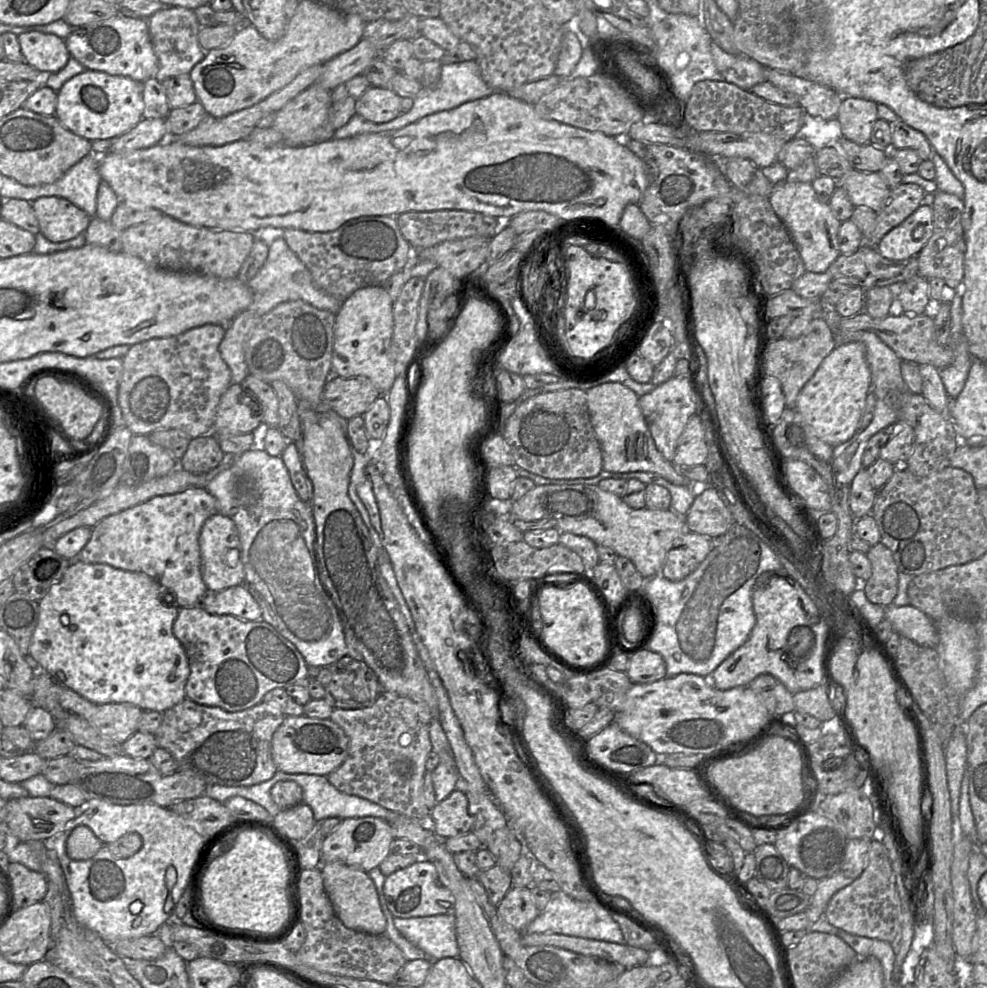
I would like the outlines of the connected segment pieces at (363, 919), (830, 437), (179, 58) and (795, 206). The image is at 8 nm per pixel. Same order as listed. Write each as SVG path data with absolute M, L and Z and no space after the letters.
M340 861L322 862L319 868L325 891L344 926L370 935L385 934L386 918L380 907L375 884L368 873Z
M860 342L838 343L800 391L795 410L817 437L835 447L859 431L859 422L870 391L871 371L864 345Z
M165 7L147 20L151 43L157 57L157 72L154 78L161 83L175 76L189 76L192 68L206 54L198 42L201 26L194 11L183 7Z
M784 181L774 185L773 191L769 197L771 206L777 216L784 223L790 233L799 254L803 260L807 272L824 273L830 265L839 257L838 232L841 222L833 215L829 204L818 200L817 195L811 183L787 182Z

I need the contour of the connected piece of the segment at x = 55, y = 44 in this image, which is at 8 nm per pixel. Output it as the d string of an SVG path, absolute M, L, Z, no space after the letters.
M30 31L17 37L24 62L42 74L60 71L71 57L65 40L54 34Z

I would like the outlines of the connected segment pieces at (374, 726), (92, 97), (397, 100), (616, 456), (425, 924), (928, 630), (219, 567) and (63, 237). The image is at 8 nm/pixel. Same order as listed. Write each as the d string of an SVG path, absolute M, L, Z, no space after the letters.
M382 693L373 705L359 709L333 709L330 717L349 738L348 754L344 762L332 771L328 781L339 791L365 798L384 808L429 823L431 810L422 795L422 781L426 773L425 761L432 751L429 725L432 712L427 704L405 696Z
M86 69L65 82L56 93L54 116L67 130L90 142L117 138L143 118L143 82L124 76Z
M369 87L357 99L356 114L374 123L386 123L400 113L401 97L385 87Z
M608 382L586 391L591 425L602 452L603 470L613 473L651 472L675 485L692 482L658 451L639 406L639 397L619 382Z
M453 914L394 917L393 923L404 938L428 955L430 961L459 957Z
M912 605L885 607L885 619L899 635L905 636L919 645L935 647L939 637L934 621Z
M216 513L202 526L199 535L201 573L209 592L218 592L232 586L241 585L245 571L239 534L235 523L229 517Z
M40 197L30 202L39 224L39 232L52 243L71 240L87 229L91 218L65 198Z

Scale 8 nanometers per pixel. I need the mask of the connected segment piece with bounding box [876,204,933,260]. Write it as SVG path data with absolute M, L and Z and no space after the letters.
M921 204L901 224L890 230L879 242L877 251L889 260L916 257L933 231L933 209Z

